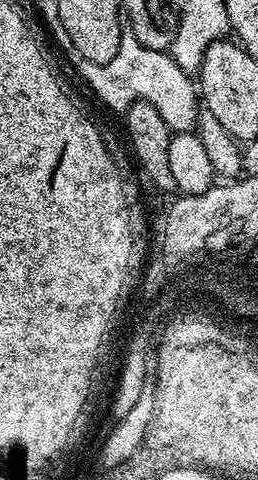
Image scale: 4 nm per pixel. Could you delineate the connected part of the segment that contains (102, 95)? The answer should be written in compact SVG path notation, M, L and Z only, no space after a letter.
M131 26L117 28L117 30L127 32L121 34L125 42L136 42L135 46L131 46L133 50L125 50L129 54L123 54L121 58L109 58L107 66L101 72L97 70L97 66L79 60L79 56L66 56L66 63L95 91L96 98L105 107L123 114L139 100L144 100L157 110L157 114L161 114L161 118L165 118L172 133L192 131L198 125L201 111L201 96L197 91L196 81L188 73L183 72L181 66L177 66L177 62L167 52L149 50L141 46Z

